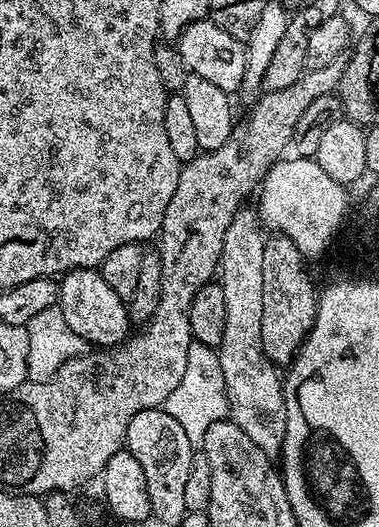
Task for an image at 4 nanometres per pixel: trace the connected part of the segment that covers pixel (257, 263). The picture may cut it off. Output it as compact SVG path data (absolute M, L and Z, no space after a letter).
M243 207L232 219L232 223L228 225L228 232L224 235L224 251L220 255L220 263L218 264L217 276L220 278L220 284L224 291L224 299L226 300L226 318L224 319L224 339L216 350L220 361L220 368L224 373L224 387L226 388L227 403L229 405L229 420L236 423L236 427L240 427L240 431L244 431L244 435L248 435L248 439L252 439L252 443L256 443L256 447L260 447L260 451L264 451L264 455L268 455L272 459L278 459L282 456L282 444L284 443L284 431L286 430L286 390L284 388L283 378L280 376L279 366L274 365L264 355L262 350L262 340L260 339L260 315L264 311L264 226L262 218L258 216L253 208Z

